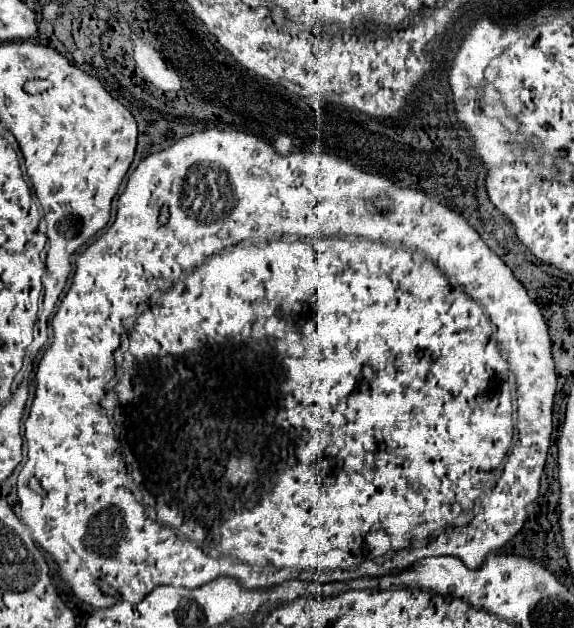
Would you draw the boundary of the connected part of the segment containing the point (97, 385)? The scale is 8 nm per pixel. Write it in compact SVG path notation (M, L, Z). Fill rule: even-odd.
M204 130L204 132L196 132L196 134L190 134L190 136L186 136L186 138L182 138L182 140L178 140L178 142L176 142L176 144L172 144L172 146L168 146L168 148L164 148L164 150L162 150L162 152L154 152L154 154L150 154L150 156L148 156L148 158L144 158L144 160L142 160L142 162L140 162L140 164L138 164L138 166L136 166L136 170L134 170L134 172L132 172L132 176L130 176L130 178L128 178L128 184L126 184L126 188L124 188L124 192L122 192L122 196L120 196L120 200L118 200L118 210L116 210L116 220L114 220L114 224L112 224L112 226L110 226L110 228L108 228L108 230L106 230L106 232L104 232L104 234L100 234L100 238L98 238L98 240L96 240L96 242L94 242L94 244L92 244L92 246L88 246L88 248L86 248L86 250L84 250L84 252L82 252L82 254L80 254L80 256L78 256L78 258L76 258L76 274L74 274L74 280L72 280L72 286L70 286L70 290L68 290L68 294L66 294L66 296L64 296L64 300L62 300L62 304L60 304L60 308L58 308L58 312L56 312L56 316L54 316L54 320L52 320L52 326L54 326L54 344L50 344L50 348L48 348L48 350L46 350L46 352L44 352L44 356L42 356L42 360L40 360L40 364L38 364L38 370L36 370L36 372L38 372L38 374L36 374L36 398L34 398L34 402L32 402L32 406L30 406L30 414L28 414L28 418L26 418L26 422L24 422L24 438L26 438L26 444L28 444L28 460L26 460L26 464L24 464L24 468L22 468L22 472L20 472L20 476L18 476L18 498L20 498L20 516L22 516L22 522L24 522L24 524L26 524L26 526L28 526L28 528L30 528L30 530L32 530L32 536L34 536L34 540L36 540L36 542L38 542L38 544L40 544L40 546L42 546L42 548L44 548L44 550L46 550L46 552L48 552L48 554L50 554L50 556L52 556L52 558L54 558L54 560L56 560L56 562L58 562L58 568L60 568L60 576L62 576L62 580L66 580L66 582L68 582L68 584L70 584L70 588L72 588L72 592L74 592L74 594L76 594L76 596L78 596L78 598L80 598L80 600L82 600L82 602L86 602L86 604L90 604L90 606L92 606L92 608L108 608L108 606L114 606L114 604L116 604L116 602L120 602L120 600L126 600L126 602L132 602L132 604L136 604L136 602L140 602L140 600L142 600L142 598L144 598L144 596L146 596L146 594L148 594L148 592L150 592L150 590L152 590L152 588L154 588L154 586L158 586L158 584L170 584L170 586L184 586L184 588L198 588L198 586L202 586L202 584L206 584L206 582L210 582L210 580L214 580L214 578L218 578L218 576L234 576L234 578L238 578L238 580L240 580L240 584L242 584L242 586L246 586L246 588L268 588L268 586L276 586L276 584L280 584L280 582L286 582L286 580L292 580L292 578L298 578L298 580L314 580L314 582L320 582L320 584L324 584L324 582L334 582L334 580L354 580L354 578L360 578L360 576L384 576L384 574L390 574L390 572L392 572L392 570L396 570L396 568L406 568L406 566L410 566L410 564L412 564L412 562L414 562L414 560L418 560L418 558L426 558L426 556L446 556L446 554L448 554L448 556L458 556L458 558L460 558L460 560L462 560L462 562L464 562L464 564L466 564L466 566L467 566L467 567L468 567L468 568L469 568L469 569L473 569L473 570L474 570L474 569L476 569L476 568L479 568L479 567L480 567L480 566L481 566L481 565L482 565L482 564L483 564L483 563L484 563L484 560L485 560L485 558L486 558L486 554L490 554L490 552L494 552L494 550L498 550L498 548L500 548L500 546L504 546L504 544L506 544L506 542L508 542L508 540L510 540L510 538L514 538L514 534L516 534L516 532L518 532L518 530L520 530L520 528L522 528L522 524L524 524L524 520L526 520L526 506L528 506L528 504L530 504L530 502L534 502L534 500L536 500L536 496L538 496L538 486L540 486L540 476L542 476L542 470L544 470L544 462L546 462L546 454L548 454L548 446L550 446L550 434L552 434L552 402L554 402L554 394L556 394L556 374L554 374L554 360L552 360L552 352L550 352L550 346L552 346L552 342L550 342L550 336L548 336L548 328L546 328L546 324L544 324L544 320L542 320L542 314L540 314L540 308L538 308L538 306L536 306L536 304L534 304L534 302L532 302L532 300L530 300L530 296L528 296L528 294L526 294L526 290L524 290L524 286L522 286L522 284L520 284L520 282L518 282L518 280L516 280L516 278L514 278L514 274L512 274L512 270L510 270L510 268L508 268L508 266L506 266L506 264L504 264L504 260L502 260L502 258L500 258L500 256L496 256L496 254L494 254L494 252L492 252L492 250L490 250L490 248L488 248L488 244L486 244L486 242L484 242L484 240L482 240L482 238L480 238L480 236L478 236L478 232L476 232L476 230L474 230L474 228L472 228L472 226L468 226L468 222L466 222L466 220L464 220L464 218L462 218L462 216L458 216L458 214L456 214L456 212L452 212L452 210L450 210L450 208L446 208L446 206L444 206L444 204L440 204L440 202L438 202L438 200L436 200L436 198L430 198L430 196L426 196L426 194L424 194L424 192L420 192L420 190L412 190L412 188L402 188L402 186L396 186L396 184L392 184L392 182L390 182L390 180L386 180L386 178L382 178L382 176L374 176L374 174L368 174L368 172L362 172L362 170L358 170L358 168L356 168L356 166L352 166L352 164L350 164L350 162L346 162L346 160L340 160L340 158L336 158L336 156L330 156L330 154L300 154L300 152L296 152L296 154L288 154L288 156L280 156L280 154L278 154L278 152L276 152L276 150L274 150L274 148L272 148L272 146L270 146L270 144L266 144L266 142L264 142L264 140L260 140L260 138L256 138L256 136L252 136L252 134L246 134L246 132L238 132L238 130ZM296 238L320 238L320 240L314 240L314 242L302 242L302 240L296 240ZM124 336L128 336L128 350L126 350L126 352L124 352L124 362L122 362L122 364L120 364L120 368L122 368L122 372L124 372L124 374L122 374L122 378L120 378L120 384L118 384L118 386L116 386L116 392L118 392L118 406L116 406L116 410L114 410L114 428L112 428L112 424L110 424L110 420L108 420L108 418L106 418L106 410L104 410L104 408L102 408L102 406L100 406L100 400L102 400L102 398L104 398L104 396L106 396L106 392L108 392L108 384L110 384L110 380L114 380L114 376L116 376L116 366L114 366L114 352L116 352L116 350L118 350L118 348L120 348L120 344L122 344L122 338L124 338ZM168 406L172 406L172 418L176 418L176 422L170 422L170 426L168 426L168 424L166 424L166 420L170 420L170 416L168 416ZM142 502L144 502L144 506L148 506L148 508L152 508L152 510L154 510L154 514L156 514L156 520L160 520L160 522L166 522L166 524L168 524L168 526L172 526L172 528L174 528L174 530L178 530L178 532L180 532L180 534L184 534L184 536L186 536L186 538L180 538L180 536L178 536L178 534L176 534L176 532L174 532L174 530L168 530L168 526L160 526L160 522L156 522L156 520L150 520L150 518L148 518L148 516L146 516L146 510L144 510L144 506L140 506L140 503L141 503L141 504L142 504ZM468 508L472 508L472 510L470 510L470 516L472 516L472 518L470 518L470 522L468 522L468 524L466 524L466 526L460 526L460 528L458 528L458 526L450 526L450 524L452 524L452 522L454 522L454 518L456 518L456 516L458 516L458 514L460 514L460 512L466 512L466 510L468 510ZM438 528L444 528L444 530L442 530L442 532L440 532L440 534L438 534L438 536L436 536L436 538L432 538L432 536L434 536L434 532L436 532L436 530L438 530ZM428 538L432 538L432 542L428 542L428 546L410 546L410 542L414 542L414 540L418 540L418 542L426 542L426 540L428 540ZM252 564L260 564L260 566L266 566L266 564L268 564L268 566L274 566L274 568L304 568L304 570L260 570L260 566L252 566ZM316 570L332 570L332 574L316 574Z

